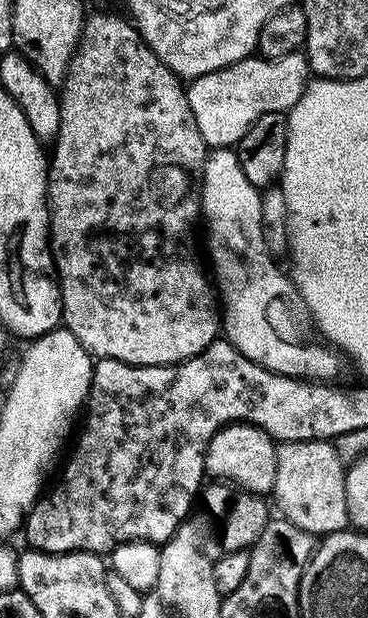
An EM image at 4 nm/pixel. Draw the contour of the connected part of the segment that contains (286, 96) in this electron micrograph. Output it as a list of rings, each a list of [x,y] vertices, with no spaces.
[[[297,52],[281,58],[253,56],[221,70],[203,74],[187,83],[190,112],[198,120],[198,132],[209,148],[232,148],[248,126],[270,112],[285,113],[298,104],[310,81],[307,57]]]

